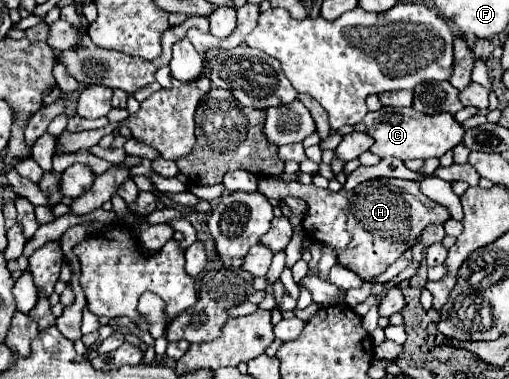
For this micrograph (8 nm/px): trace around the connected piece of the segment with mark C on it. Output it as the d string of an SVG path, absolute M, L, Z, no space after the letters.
M384 106L378 112L368 112L364 116L364 124L366 126L354 126L354 130L366 132L368 136L374 138L370 152L380 158L388 158L388 156L394 156L400 160L412 160L412 158L428 160L432 156L440 158L450 148L460 144L462 136L464 136L464 128L452 118L452 114L428 116L428 114L416 112L414 108Z

